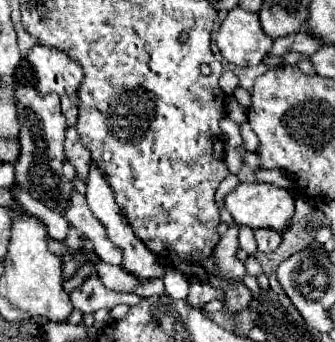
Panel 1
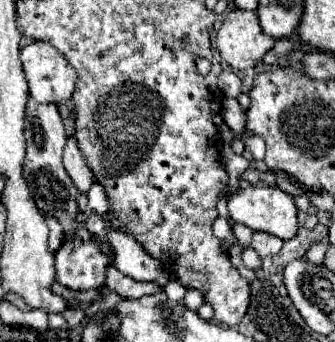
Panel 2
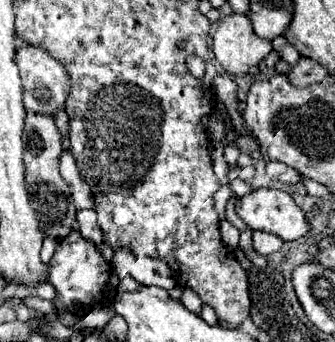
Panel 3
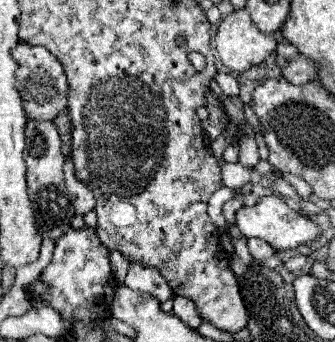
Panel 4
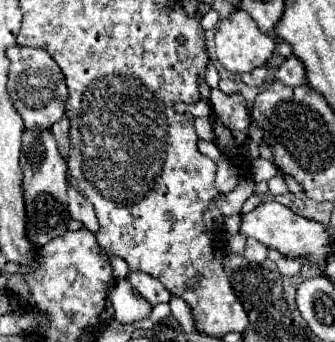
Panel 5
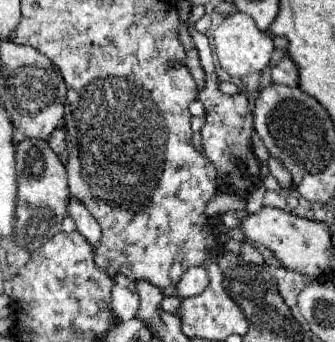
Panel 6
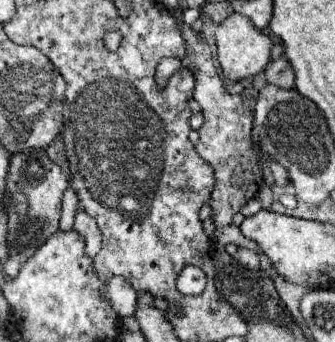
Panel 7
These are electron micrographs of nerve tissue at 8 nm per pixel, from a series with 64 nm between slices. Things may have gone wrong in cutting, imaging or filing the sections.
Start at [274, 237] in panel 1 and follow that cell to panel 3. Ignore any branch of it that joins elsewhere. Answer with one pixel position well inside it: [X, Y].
[266, 244]

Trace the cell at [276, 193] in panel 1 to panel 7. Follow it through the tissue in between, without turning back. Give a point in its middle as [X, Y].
[313, 254]

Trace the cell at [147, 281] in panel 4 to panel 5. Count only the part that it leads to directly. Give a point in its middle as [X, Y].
[152, 291]

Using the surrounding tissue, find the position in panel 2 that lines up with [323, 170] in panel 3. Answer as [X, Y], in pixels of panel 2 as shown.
[320, 174]

